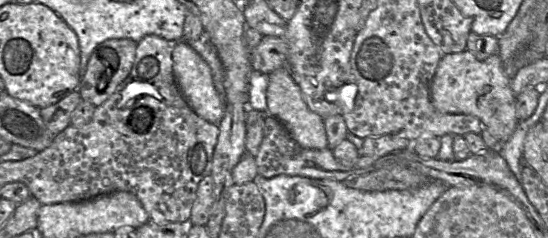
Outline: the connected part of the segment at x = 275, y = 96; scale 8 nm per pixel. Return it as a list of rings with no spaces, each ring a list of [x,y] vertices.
[[[284,65],[268,75],[267,105],[268,113],[278,119],[289,134],[302,147],[308,149],[324,149],[329,147],[324,119],[311,111],[303,100],[299,86],[293,80],[287,65]]]

